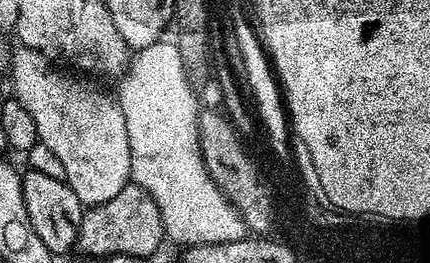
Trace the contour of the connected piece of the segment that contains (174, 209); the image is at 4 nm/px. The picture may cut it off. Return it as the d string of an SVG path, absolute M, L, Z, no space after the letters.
M161 38L149 48L139 49L119 77L118 99L122 114L126 114L126 138L130 138L131 183L154 198L169 241L225 244L243 240L243 219L232 212L231 202L211 180L204 165L198 132L202 108L196 105L186 71L179 43Z

